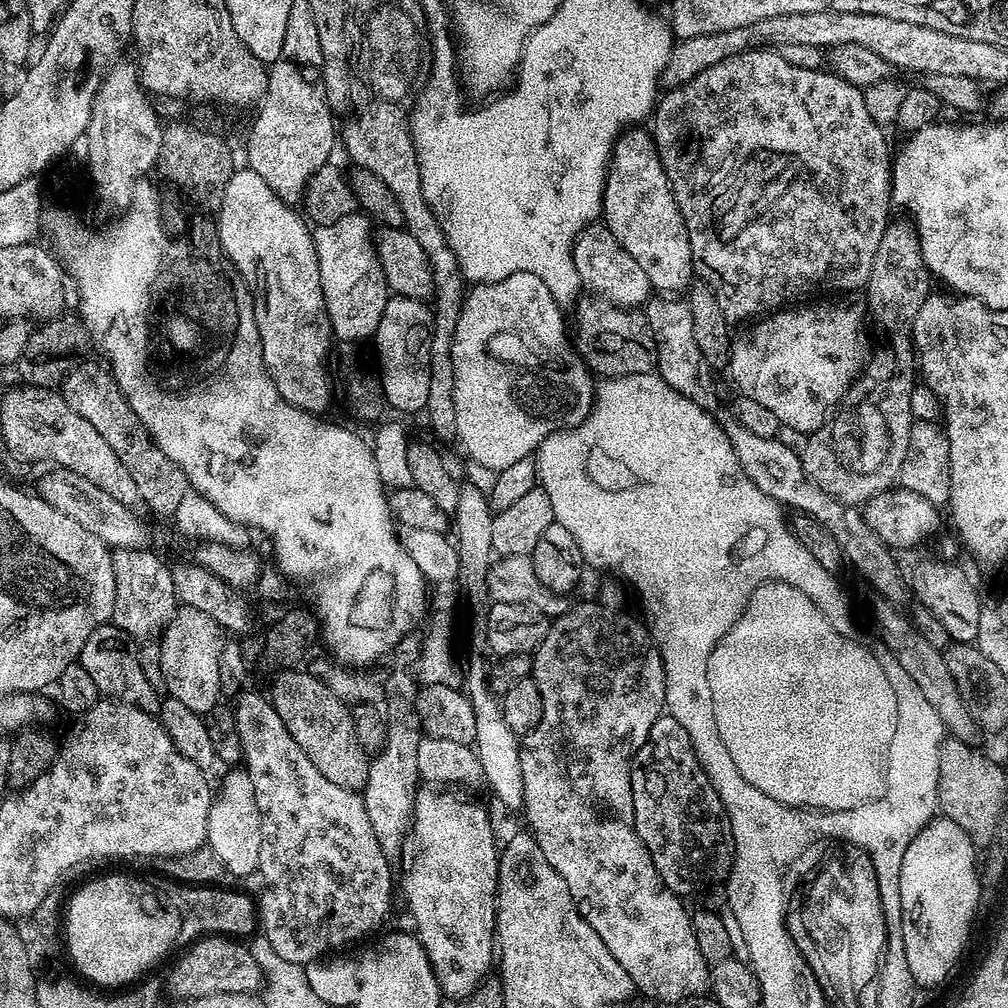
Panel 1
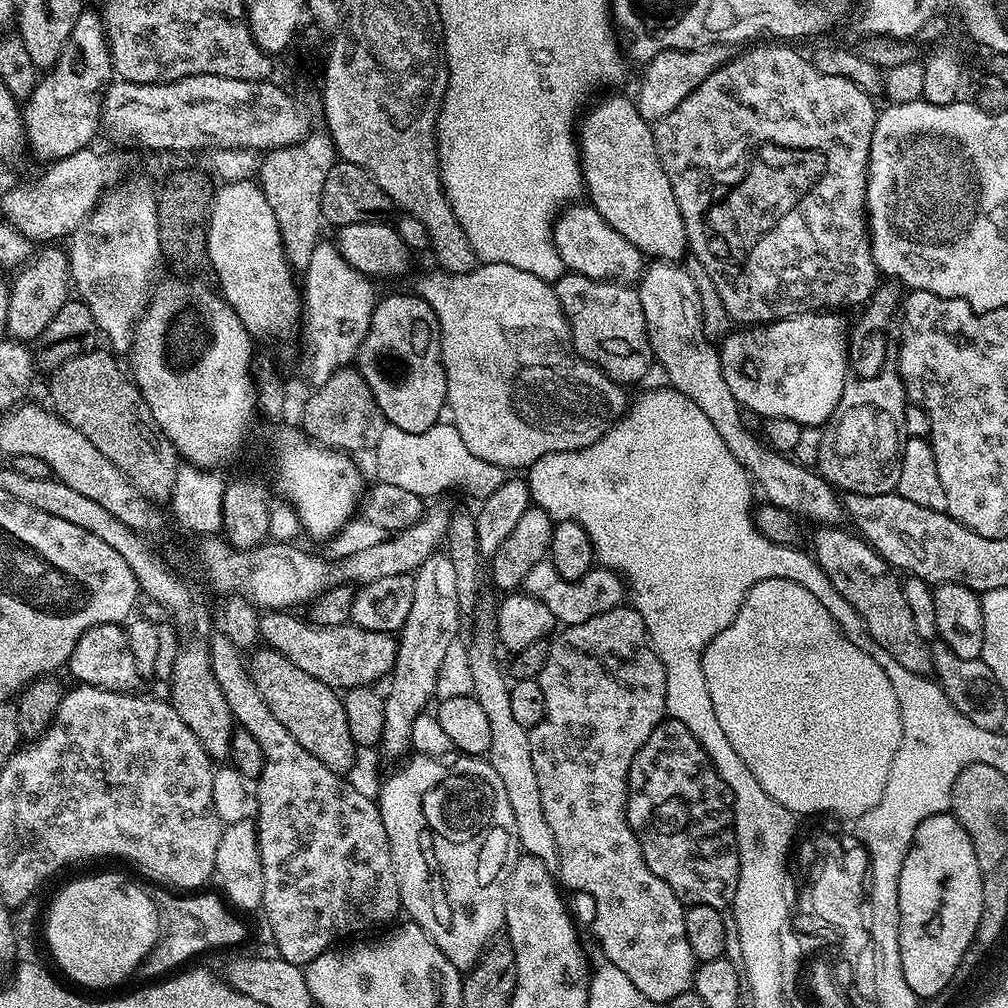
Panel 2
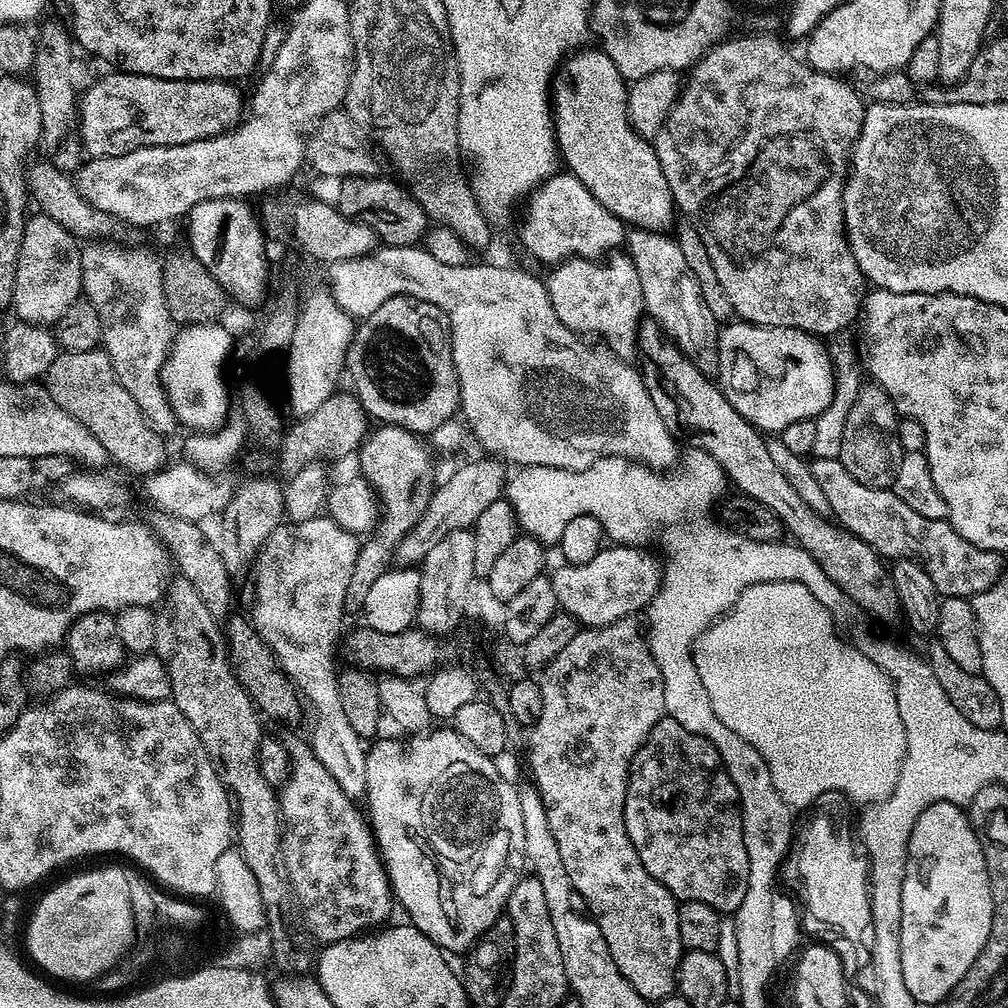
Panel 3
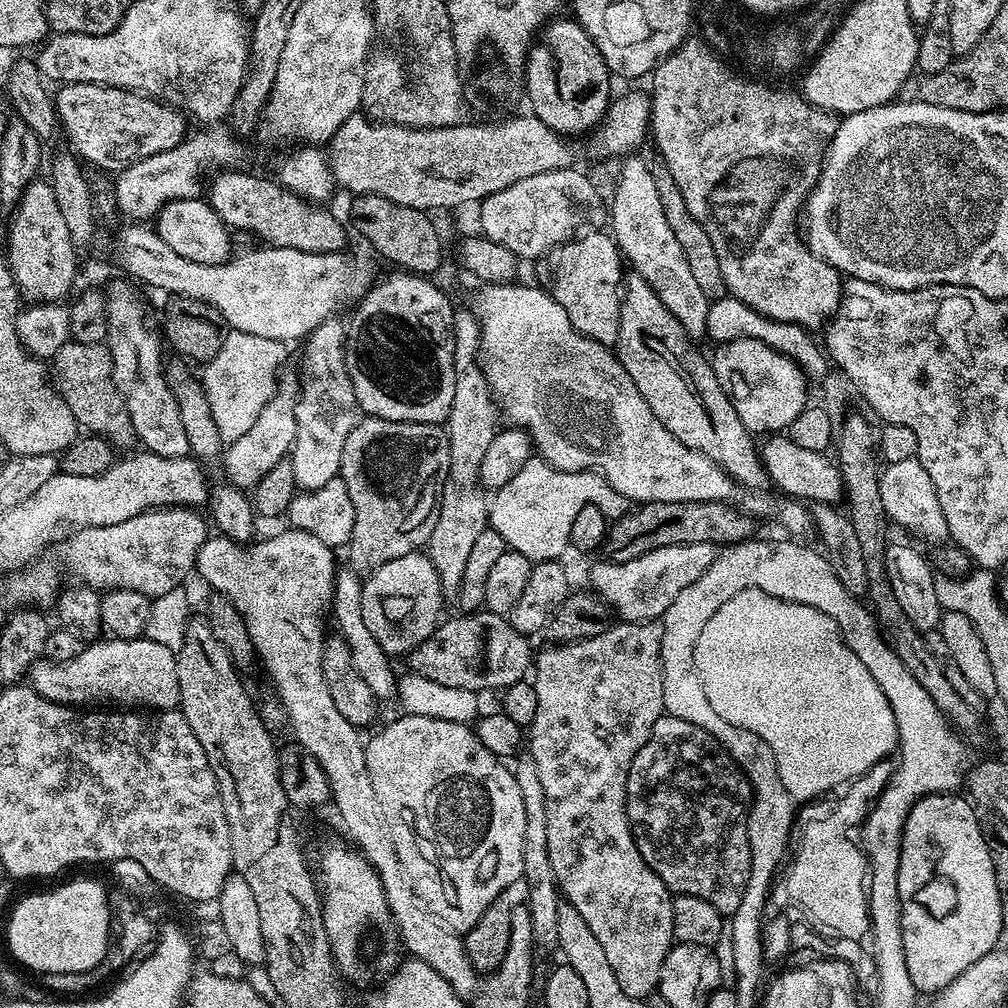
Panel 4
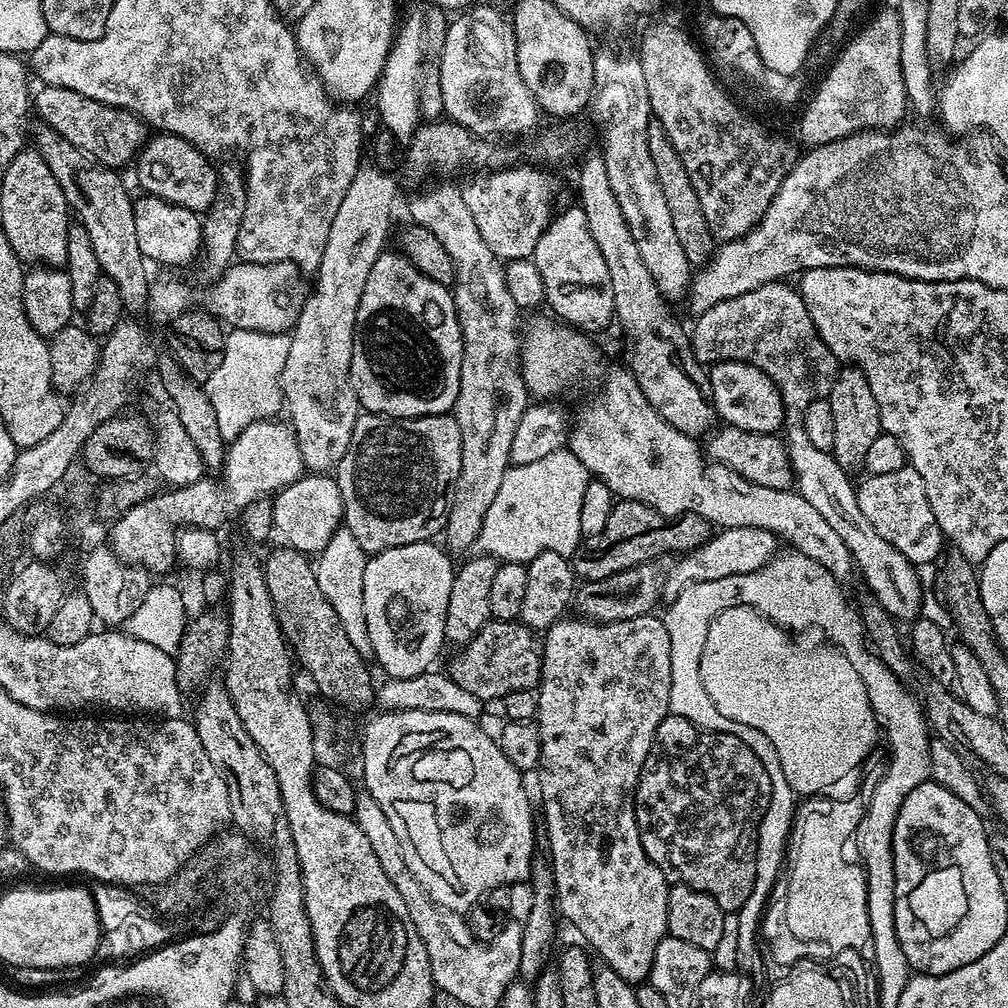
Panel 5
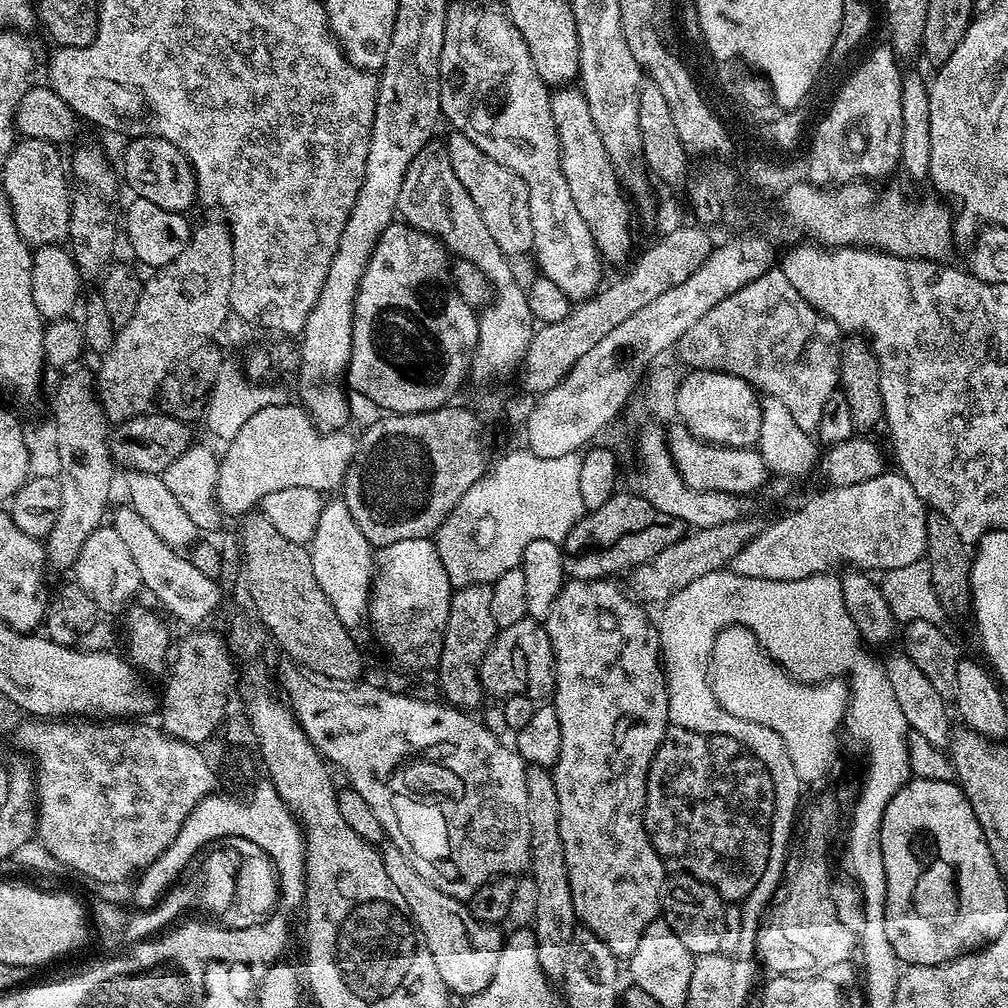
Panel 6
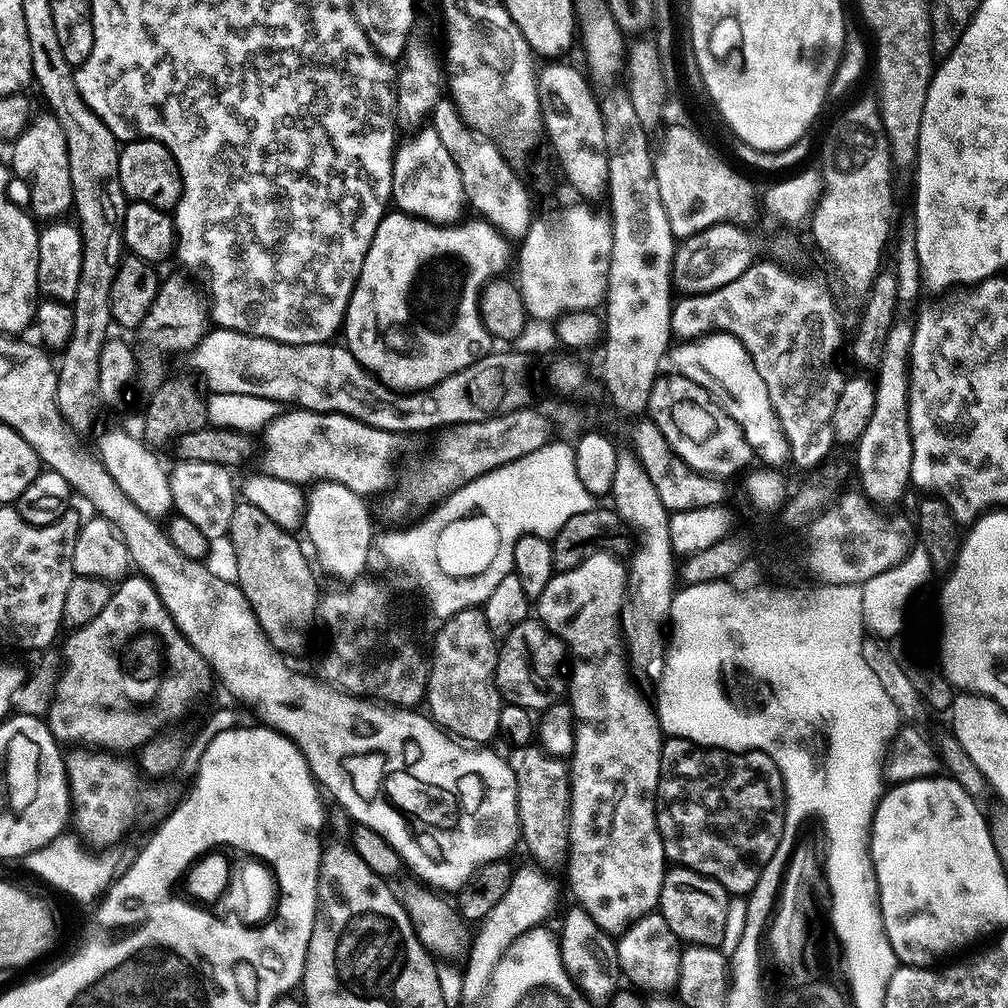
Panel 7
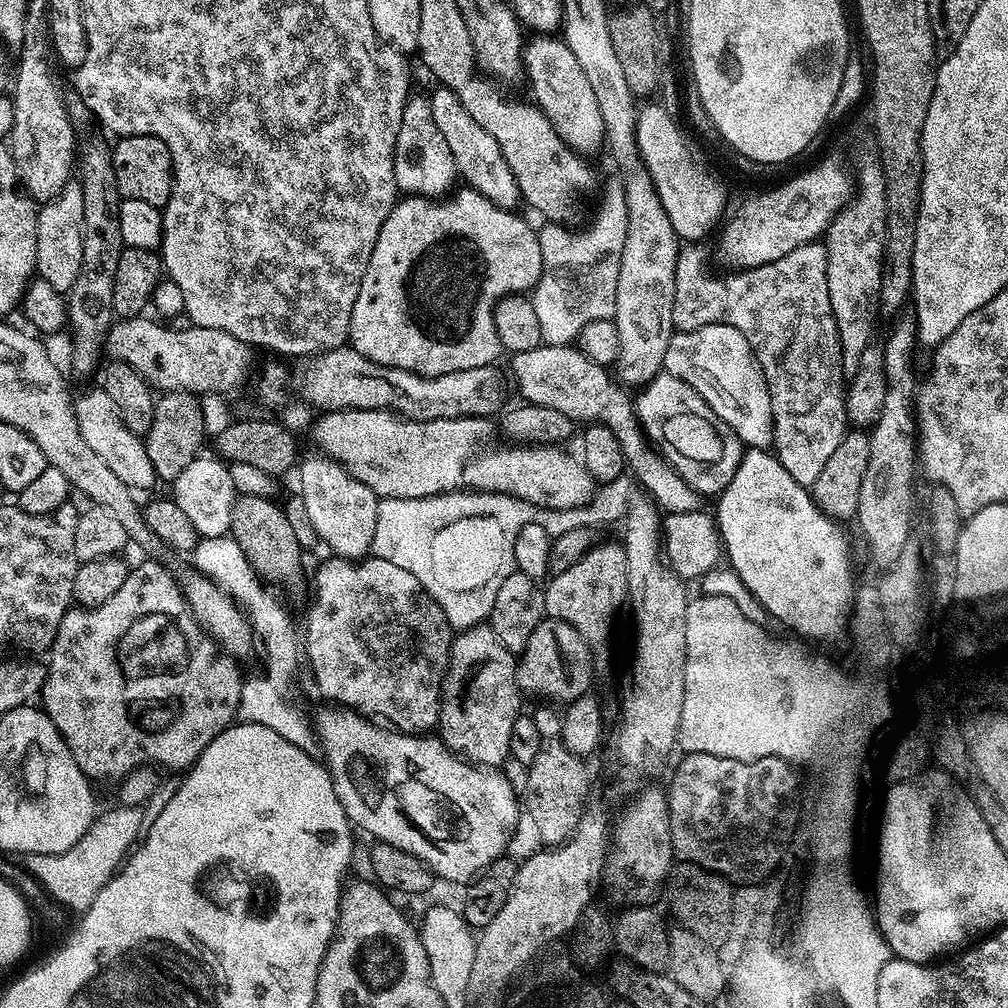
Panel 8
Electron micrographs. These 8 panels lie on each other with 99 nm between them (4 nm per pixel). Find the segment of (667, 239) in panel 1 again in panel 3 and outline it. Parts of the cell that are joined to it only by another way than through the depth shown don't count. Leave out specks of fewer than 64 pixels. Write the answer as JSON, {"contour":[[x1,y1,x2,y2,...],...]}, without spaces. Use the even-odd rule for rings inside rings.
{"contour":[[593,46,581,47,579,50,571,53,561,63,555,77,554,87,550,92,550,103,552,105,552,119,554,121,554,127,556,130,556,146,559,155,562,157,562,164,564,164,571,175,578,178,578,182,582,182,582,186,586,186,586,190,590,190,590,194,594,194,594,198,598,198,598,202,602,202,602,206,606,206,606,210,610,210,610,214,614,214,619,220,623,220,625,225,632,228,645,228,651,232,664,232,671,229,672,224,672,212,677,211,676,203,672,200,670,194,670,182,666,182,666,174,662,174,662,166,658,162,658,154,656,153,653,141,651,139,645,139,636,132,634,126,631,124,631,120,627,114,627,96,629,85,626,83,622,74,618,74,618,70,614,66,614,62,610,62,610,58,599,47]]}

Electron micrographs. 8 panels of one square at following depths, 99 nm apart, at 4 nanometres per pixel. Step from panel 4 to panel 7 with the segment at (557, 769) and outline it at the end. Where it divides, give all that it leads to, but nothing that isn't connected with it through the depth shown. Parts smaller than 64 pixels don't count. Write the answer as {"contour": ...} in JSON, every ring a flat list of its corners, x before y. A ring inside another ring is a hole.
{"contour":[[603,550,592,552,591,555,581,559,578,566,574,566,565,572,556,572,546,582,546,590,542,590,540,596,535,597,534,612,544,625,554,633,560,641,564,643,567,655,570,657,570,679,566,684,566,700,572,706,572,718,574,721,574,746,570,757,570,806,568,807,568,862,566,873,568,872,568,888,572,891,575,903,604,932,609,934,619,934,626,931,638,918,646,914,657,911,662,894,662,882,666,871,666,857,660,831,656,825,656,791,660,785,660,751,664,748,665,737,660,731,660,720,656,716,656,710,651,699,648,700,640,693,638,685,632,681,633,673,630,671,630,661,624,647,624,634,620,630,620,615,622,606,628,594,628,569,625,561,619,555]]}

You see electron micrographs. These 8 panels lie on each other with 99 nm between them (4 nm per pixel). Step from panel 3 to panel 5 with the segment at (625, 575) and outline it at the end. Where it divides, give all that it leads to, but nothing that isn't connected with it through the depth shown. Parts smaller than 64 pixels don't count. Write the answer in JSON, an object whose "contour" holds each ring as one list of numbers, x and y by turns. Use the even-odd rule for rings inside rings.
{"contour":[[734,526,721,528,700,548,681,555,676,565,667,569,662,581,662,596,665,601,676,602,681,599,683,588,691,589,702,582,714,582,722,578,730,578,734,574,750,574,768,563,777,555,778,537,770,530,758,530,754,526]]}

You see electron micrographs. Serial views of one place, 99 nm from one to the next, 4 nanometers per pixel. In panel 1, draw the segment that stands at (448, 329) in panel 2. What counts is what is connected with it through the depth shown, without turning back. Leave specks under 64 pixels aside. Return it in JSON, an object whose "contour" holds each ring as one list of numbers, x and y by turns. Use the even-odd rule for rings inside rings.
{"contour":[[519,272,510,274,498,282,489,284,475,285,465,295,464,303,460,306,460,317,458,326,452,335,452,361,454,362,454,410,456,411,456,436,462,447,468,451,469,461,473,465,481,464,486,468,491,468,493,472,498,473,506,466,514,466,514,462,525,460,531,457,539,449,541,442,550,431,548,419,560,408,560,403,568,396,568,391,575,386,579,380,584,380,590,376,589,369,580,359,574,349,573,341,564,333,564,316,560,304,554,302,554,294,546,290,546,282,534,274]]}

